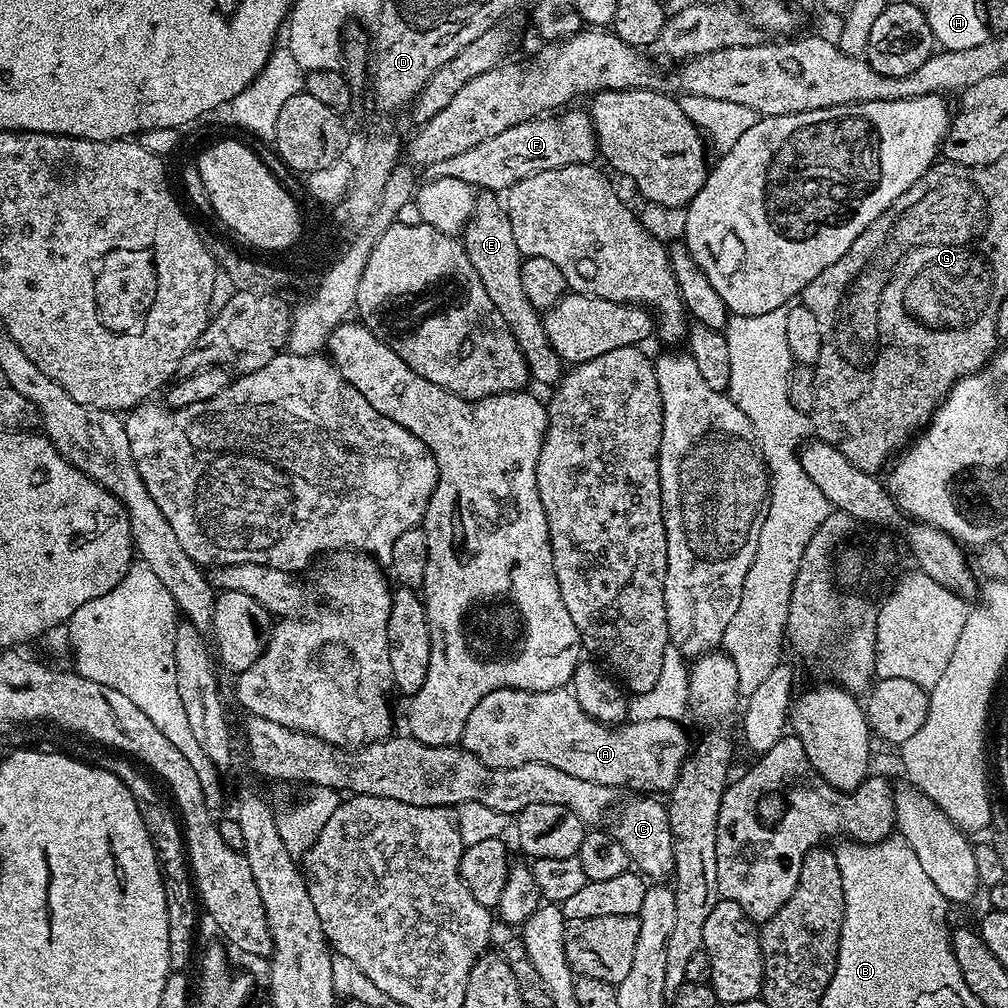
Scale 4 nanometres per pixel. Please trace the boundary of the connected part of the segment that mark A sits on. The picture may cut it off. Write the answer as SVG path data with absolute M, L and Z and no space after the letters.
M567 687L545 692L503 688L494 690L494 694L486 694L486 698L470 710L462 747L491 768L513 768L526 762L542 762L546 766L558 766L558 770L566 770L566 774L574 774L574 778L586 778L586 782L598 782L607 788L620 790L623 784L633 784L652 794L664 794L675 786L690 751L690 740L688 744L688 736L680 727L677 721L666 718L651 719L650 722L633 720L619 726L601 724L582 710L576 695Z

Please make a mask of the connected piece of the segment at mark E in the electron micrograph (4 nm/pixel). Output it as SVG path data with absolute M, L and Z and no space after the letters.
M484 190L476 197L476 205L468 223L464 225L462 243L471 265L478 272L486 294L493 302L503 320L510 326L523 357L526 358L531 379L547 386L559 383L564 373L564 363L546 338L541 313L533 306L522 285L521 262L523 256L518 250L510 218L505 205L500 204L493 193Z

